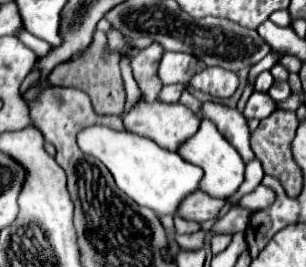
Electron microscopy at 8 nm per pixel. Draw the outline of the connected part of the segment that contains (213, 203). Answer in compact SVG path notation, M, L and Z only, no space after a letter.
M195 192L187 196L187 200L183 200L183 208L179 208L179 216L201 224L207 220L215 220L223 206L225 206L223 198L213 198L205 192Z

